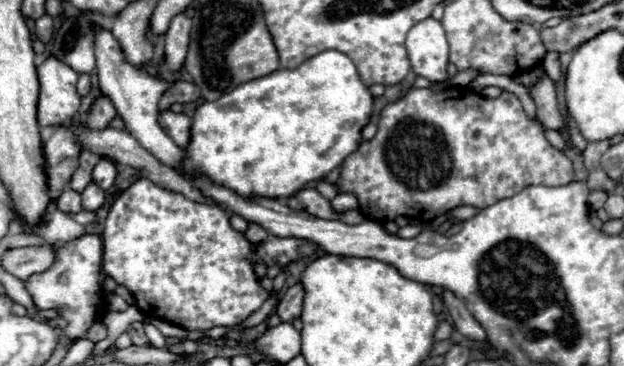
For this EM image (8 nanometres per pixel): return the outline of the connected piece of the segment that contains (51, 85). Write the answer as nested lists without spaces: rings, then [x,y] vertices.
[[[48,56],[38,66],[40,96],[38,96],[38,124],[40,126],[60,126],[62,122],[76,116],[80,108],[80,96],[76,92],[78,72]]]

